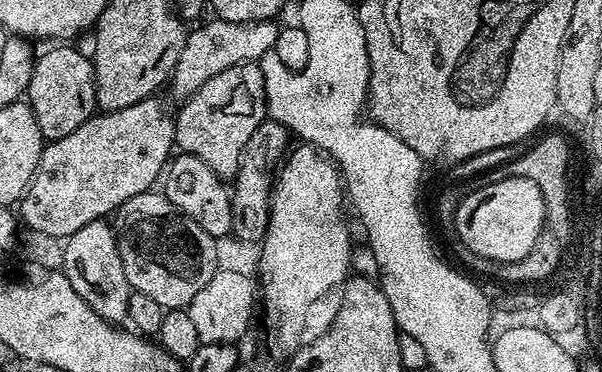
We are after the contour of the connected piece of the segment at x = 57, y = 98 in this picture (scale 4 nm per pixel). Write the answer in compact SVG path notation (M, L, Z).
M60 43L57 49L48 49L35 58L26 104L34 111L40 134L48 141L57 141L70 131L82 127L97 112L96 80L91 56L71 49L71 44Z

